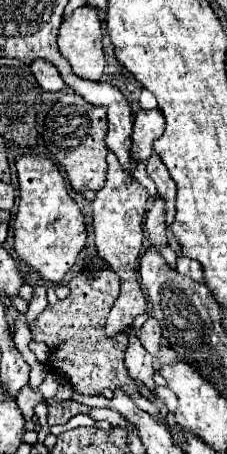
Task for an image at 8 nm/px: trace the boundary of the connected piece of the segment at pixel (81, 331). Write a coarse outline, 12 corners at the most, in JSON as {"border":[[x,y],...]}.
{"border":[[102,267],[70,279],[70,295],[30,325],[46,365],[76,393],[122,389],[160,411],[128,379],[128,335],[108,337],[118,275]]}

